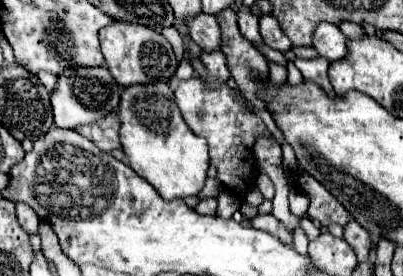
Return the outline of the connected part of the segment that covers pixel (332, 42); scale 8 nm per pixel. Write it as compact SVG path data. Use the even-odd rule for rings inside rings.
M320 22L314 30L312 44L320 56L328 58L330 62L342 60L346 56L346 36L340 32L336 24Z

